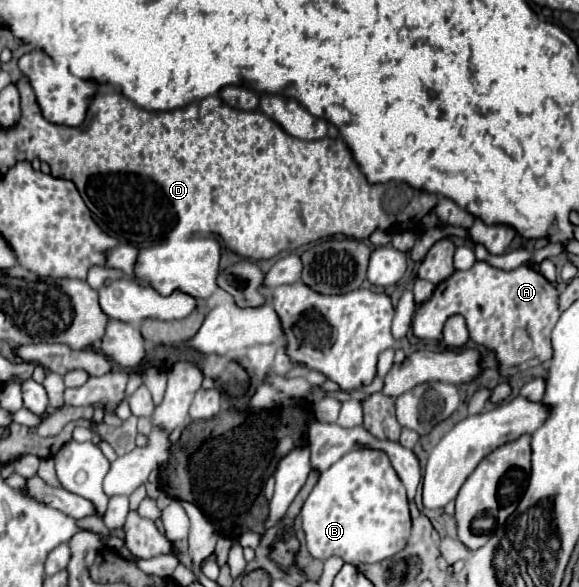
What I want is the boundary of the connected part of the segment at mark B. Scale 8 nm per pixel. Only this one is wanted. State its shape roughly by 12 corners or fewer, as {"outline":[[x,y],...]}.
{"outline":[[353,447],[303,509],[307,549],[371,565],[409,539],[405,487]]}

